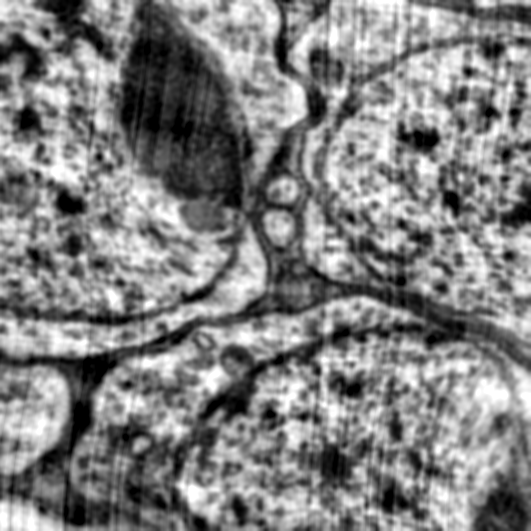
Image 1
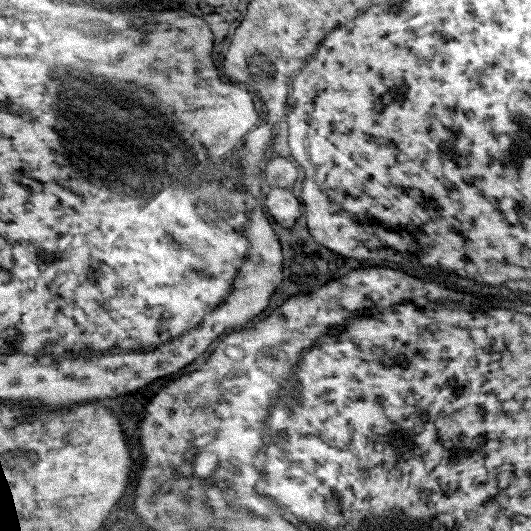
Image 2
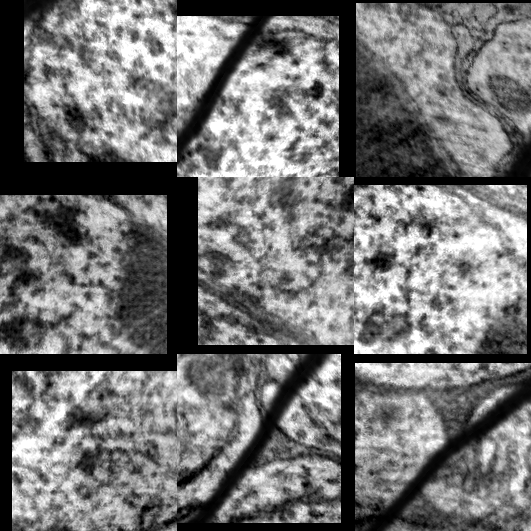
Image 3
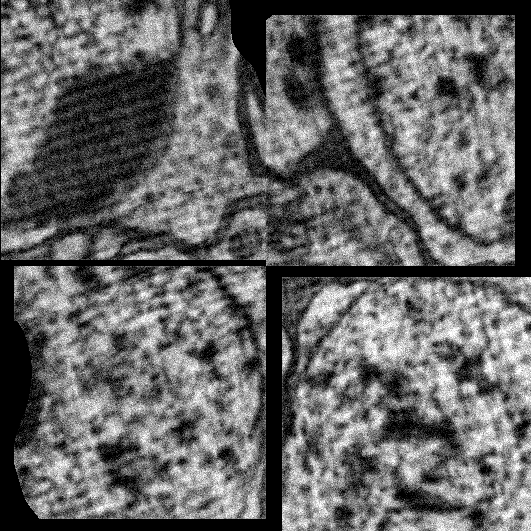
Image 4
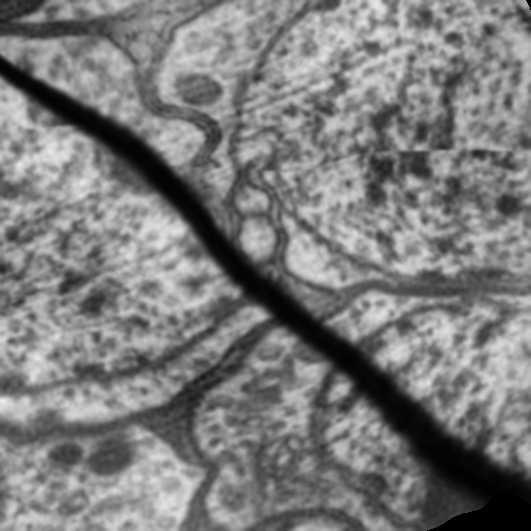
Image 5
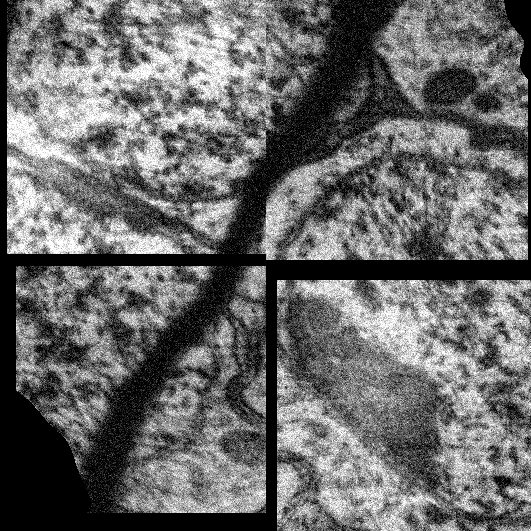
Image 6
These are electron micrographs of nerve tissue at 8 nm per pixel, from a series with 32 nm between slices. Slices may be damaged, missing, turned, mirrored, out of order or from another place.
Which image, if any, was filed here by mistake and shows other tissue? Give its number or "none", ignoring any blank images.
none

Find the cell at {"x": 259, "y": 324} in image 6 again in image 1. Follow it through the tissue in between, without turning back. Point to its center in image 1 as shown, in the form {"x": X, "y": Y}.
{"x": 284, "y": 192}

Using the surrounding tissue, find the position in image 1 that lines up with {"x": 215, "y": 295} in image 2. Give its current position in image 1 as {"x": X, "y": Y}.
{"x": 192, "y": 288}

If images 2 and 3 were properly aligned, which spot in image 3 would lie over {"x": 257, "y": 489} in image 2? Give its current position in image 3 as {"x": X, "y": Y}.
{"x": 524, "y": 488}

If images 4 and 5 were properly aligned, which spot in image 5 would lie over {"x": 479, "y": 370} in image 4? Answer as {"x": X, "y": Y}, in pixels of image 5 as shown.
{"x": 324, "y": 94}

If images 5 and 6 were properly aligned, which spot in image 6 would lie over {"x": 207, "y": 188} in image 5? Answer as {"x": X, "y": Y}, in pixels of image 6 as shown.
{"x": 294, "y": 376}

